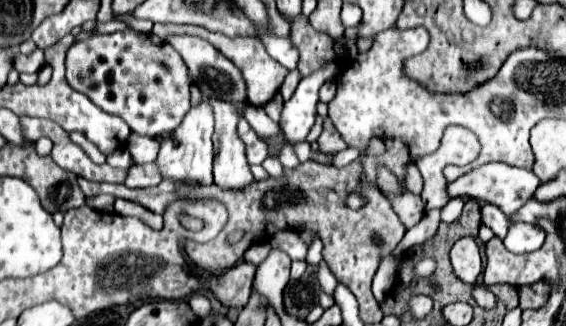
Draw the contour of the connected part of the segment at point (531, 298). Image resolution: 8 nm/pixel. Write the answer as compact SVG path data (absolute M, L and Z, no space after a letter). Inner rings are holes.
M535 283L535 285L525 285L519 287L519 307L521 309L531 309L531 307L539 307L545 305L549 297L549 283Z

